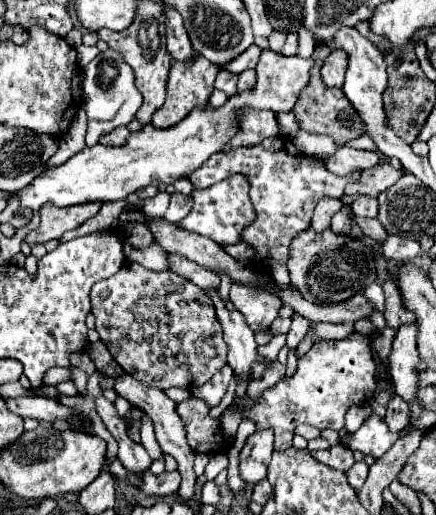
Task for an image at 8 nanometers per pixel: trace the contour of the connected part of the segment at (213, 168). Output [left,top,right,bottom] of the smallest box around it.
[190,137,346,275]

